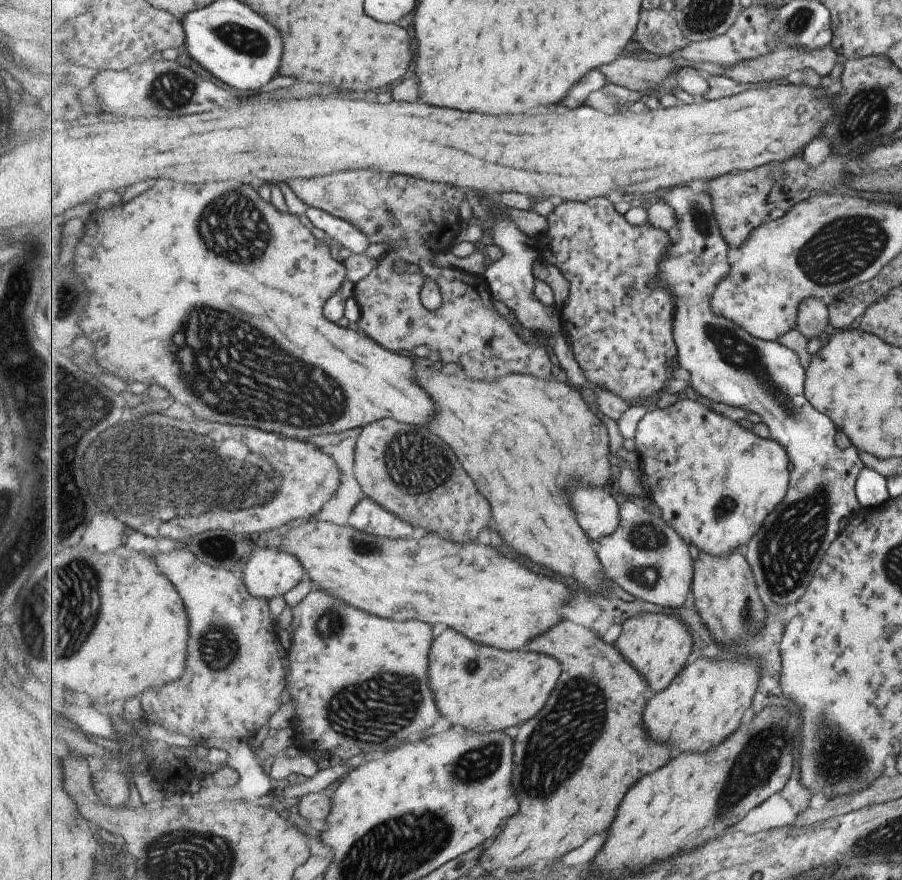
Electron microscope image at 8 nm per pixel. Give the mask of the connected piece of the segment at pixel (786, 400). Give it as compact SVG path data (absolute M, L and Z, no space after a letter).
M683 186L681 190L672 192L668 201L672 201L672 203L678 207L678 211L680 211L681 231L680 233L672 234L673 246L671 246L671 250L665 254L665 260L661 262L661 274L659 274L659 278L655 280L653 288L655 288L655 286L663 286L665 290L669 290L669 294L675 294L676 317L675 320L673 320L673 336L675 337L675 342L678 346L680 366L688 370L688 373L690 374L690 386L694 391L699 396L705 396L705 398L708 398L711 402L715 401L716 403L722 403L723 405L729 404L729 406L735 406L735 408L741 408L741 410L751 410L751 412L759 414L762 422L771 428L771 438L779 441L785 447L785 450L788 450L789 458L792 462L792 476L791 486L789 486L789 492L787 493L787 496L785 496L785 502L781 502L781 506L777 506L777 510L773 510L773 514L769 514L769 516L767 516L765 526L763 526L761 530L757 530L757 536L753 538L753 542L749 542L749 546L746 546L744 551L749 564L752 566L757 588L760 591L760 595L765 606L770 606L770 604L781 604L783 606L787 606L787 604L793 604L793 602L797 604L797 602L805 596L805 592L807 592L807 589L809 588L809 582L797 582L797 580L801 578L801 576L799 576L799 572L801 572L803 564L805 564L805 566L809 564L809 578L811 578L811 576L814 575L813 572L815 572L815 568L819 568L820 562L825 557L825 554L827 554L829 546L831 546L832 542L839 536L837 522L839 522L841 518L845 518L845 516L851 516L859 512L859 508L861 506L860 502L858 502L856 498L855 484L858 474L863 470L863 464L859 459L858 450L855 450L853 446L850 445L848 448L845 448L845 450L839 450L839 448L835 446L836 426L831 426L831 423L833 423L832 419L830 419L828 415L821 414L821 411L818 411L816 407L809 402L809 399L805 394L807 368L805 368L804 364L801 362L801 356L797 354L797 351L791 350L788 346L783 346L779 341L762 342L761 340L754 340L754 336L752 334L743 330L741 326L737 326L733 320L729 320L729 318L725 318L725 316L721 316L721 314L715 314L715 312L713 312L713 294L716 293L716 288L721 284L721 280L723 280L727 274L732 273L732 268L731 272L729 272L729 266L731 265L729 265L729 258L727 258L727 254L729 254L729 244L725 240L724 235L721 234L721 228L719 224L717 224L717 216L715 215L716 207L713 206L713 196L711 196L709 192L705 192L705 190L693 192L693 190Z

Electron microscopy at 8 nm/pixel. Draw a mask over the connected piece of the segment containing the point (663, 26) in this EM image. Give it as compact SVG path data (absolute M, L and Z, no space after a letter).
M661 8L643 9L635 40L643 49L656 56L675 56L675 52L691 44L673 13L668 14Z

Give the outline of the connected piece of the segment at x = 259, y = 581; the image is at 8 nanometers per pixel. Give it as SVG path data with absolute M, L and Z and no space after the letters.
M259 544L247 559L240 576L251 596L270 600L284 596L307 574L297 555Z

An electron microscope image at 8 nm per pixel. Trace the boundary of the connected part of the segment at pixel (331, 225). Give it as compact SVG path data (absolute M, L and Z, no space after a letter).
M309 206L305 215L311 225L321 229L330 240L339 242L353 254L363 254L371 244L369 236L361 228L357 228L355 224L330 212Z

